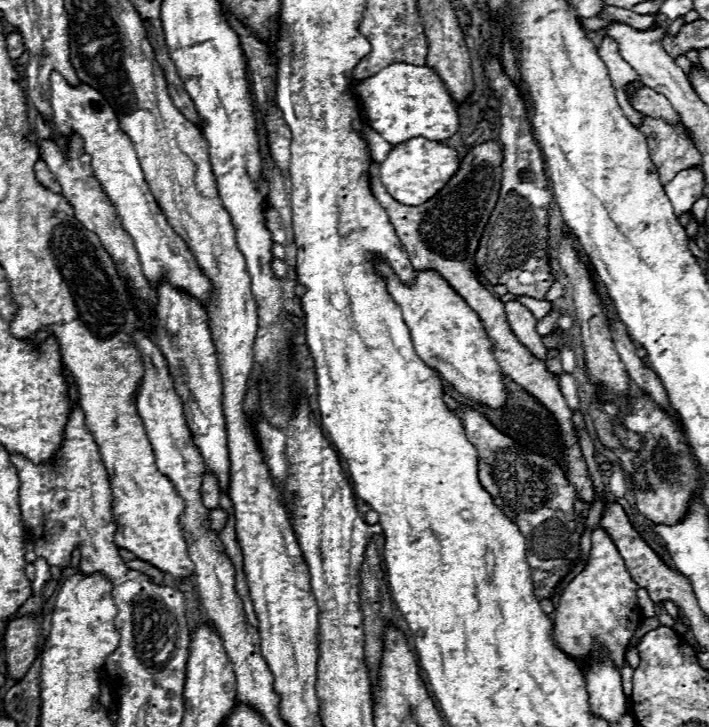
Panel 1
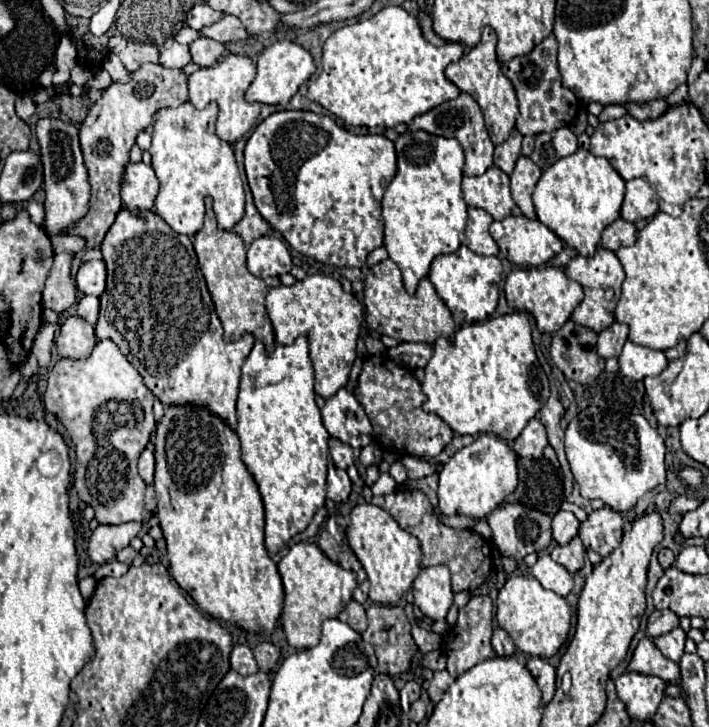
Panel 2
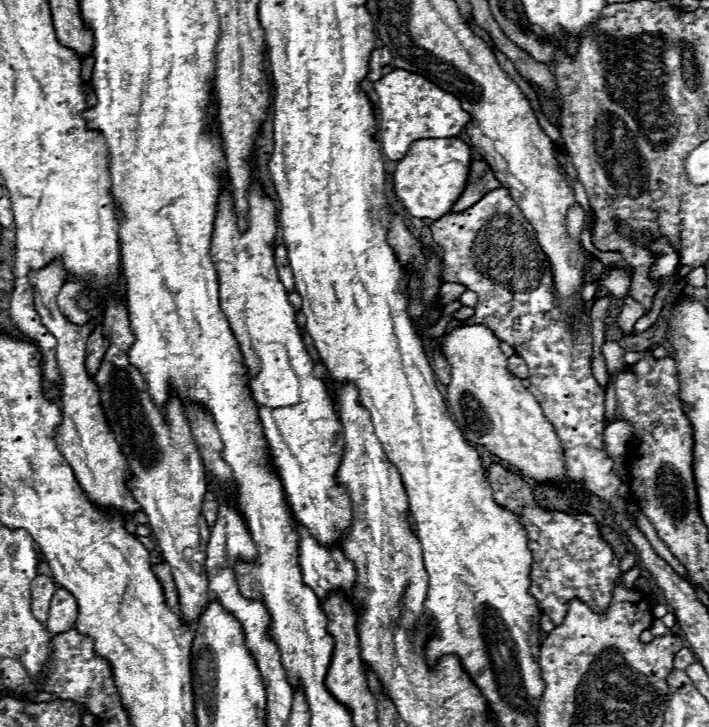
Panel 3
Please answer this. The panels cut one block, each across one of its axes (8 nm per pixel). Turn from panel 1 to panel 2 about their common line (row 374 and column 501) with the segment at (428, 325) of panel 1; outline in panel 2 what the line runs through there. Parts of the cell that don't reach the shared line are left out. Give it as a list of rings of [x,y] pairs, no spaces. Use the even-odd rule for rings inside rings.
[[[492,434],[478,436],[470,446],[458,450],[440,472],[440,486],[438,486],[438,508],[444,516],[468,516],[476,520],[474,532],[480,534],[484,540],[492,538],[490,526],[486,516],[508,496],[514,492],[518,484],[516,476],[516,454],[512,448],[506,446],[504,440]]]

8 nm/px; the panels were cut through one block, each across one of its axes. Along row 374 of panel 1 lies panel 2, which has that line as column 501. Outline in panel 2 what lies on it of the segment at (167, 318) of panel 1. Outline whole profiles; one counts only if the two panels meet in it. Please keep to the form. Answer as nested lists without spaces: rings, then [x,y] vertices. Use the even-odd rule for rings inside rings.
[[[490,166],[482,176],[466,176],[462,192],[468,206],[486,210],[494,220],[504,220],[514,208],[508,174],[496,166]]]

